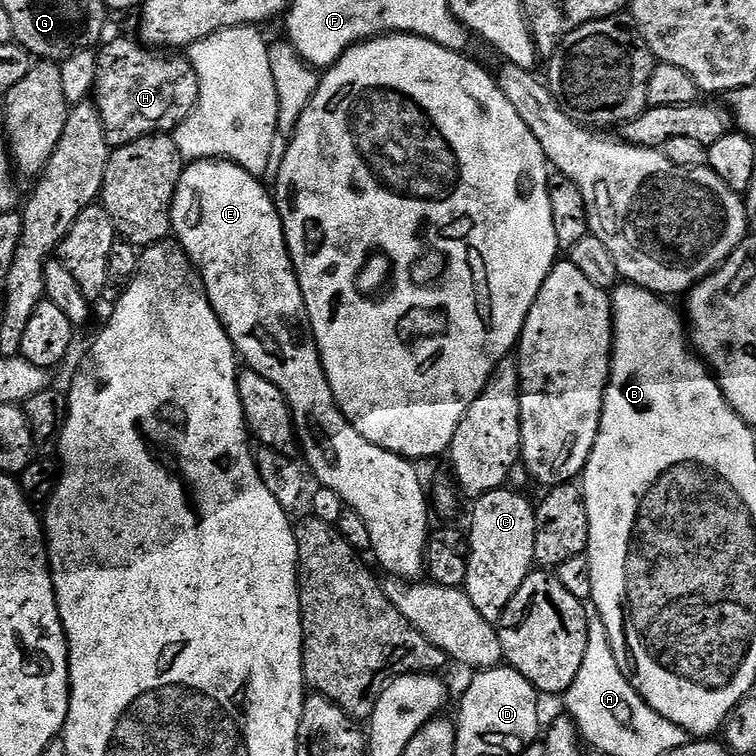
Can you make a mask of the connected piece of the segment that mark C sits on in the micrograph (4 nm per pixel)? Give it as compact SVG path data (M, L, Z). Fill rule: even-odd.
M511 487L496 488L485 496L479 497L472 508L472 529L466 532L468 542L468 569L464 591L468 593L470 602L474 602L474 610L486 618L486 622L496 624L502 618L510 598L518 594L518 586L526 582L526 578L534 570L536 555L534 554L534 534L536 533L536 510L533 501L528 501L520 492L511 492Z

